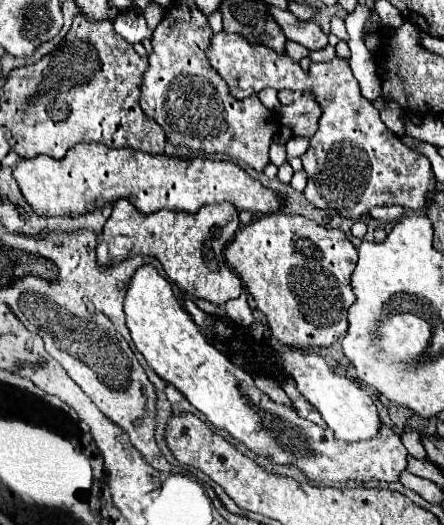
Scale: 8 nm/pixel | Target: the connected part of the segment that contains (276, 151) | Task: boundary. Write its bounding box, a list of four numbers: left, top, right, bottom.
[269,142,287,166]

